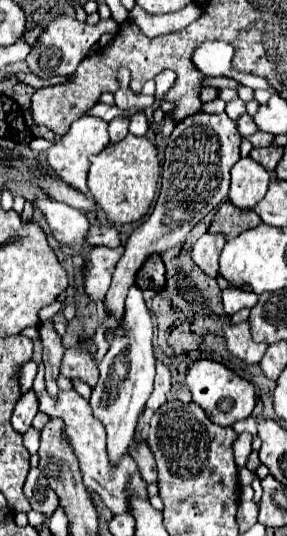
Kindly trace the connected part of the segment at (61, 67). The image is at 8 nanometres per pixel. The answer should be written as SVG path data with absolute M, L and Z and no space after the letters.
M56 16L50 18L42 30L42 34L38 36L36 44L32 46L32 52L28 54L26 62L30 66L30 70L40 76L40 78L52 78L52 76L68 76L72 74L78 64L86 58L88 50L100 40L100 36L104 32L118 32L118 24L112 20L100 20L96 26L90 26L86 22L78 22L76 18L70 16Z

